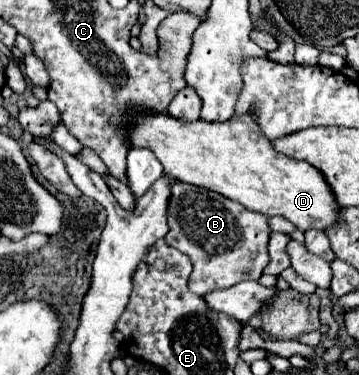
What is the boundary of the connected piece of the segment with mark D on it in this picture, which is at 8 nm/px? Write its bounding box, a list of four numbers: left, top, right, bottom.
[128,113,340,231]

